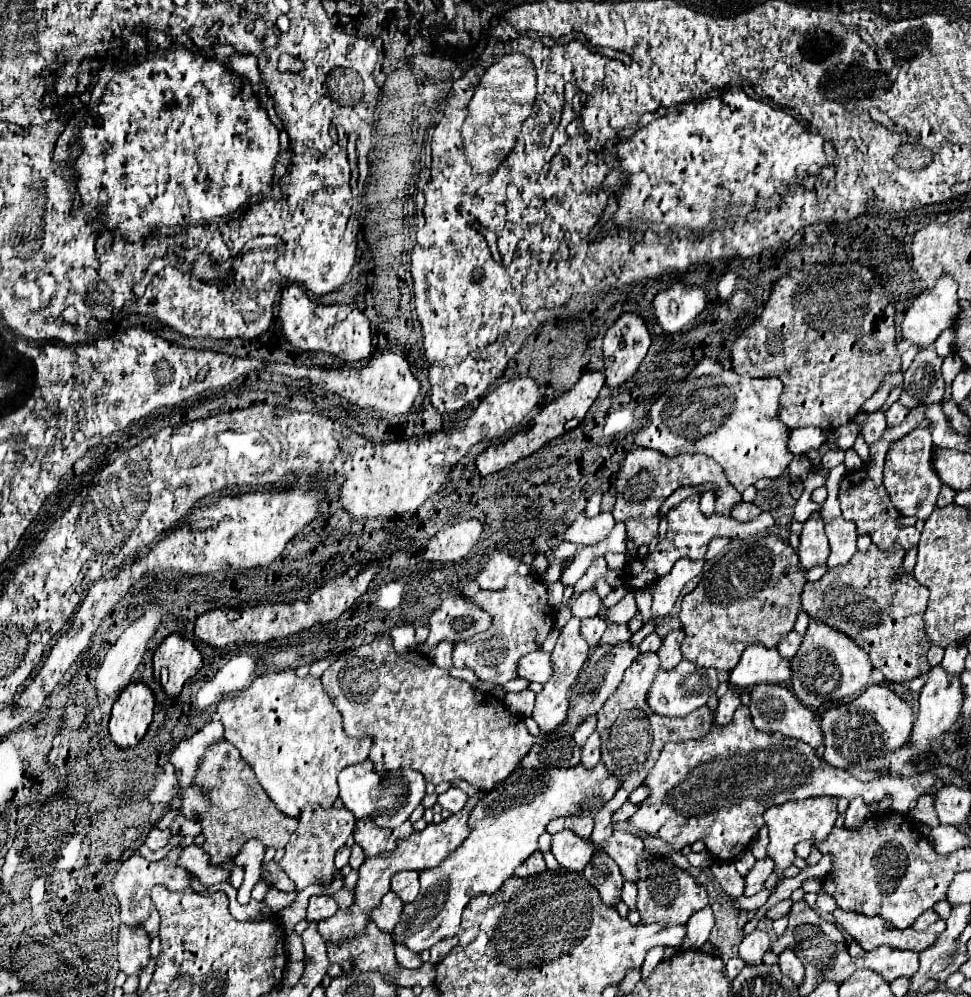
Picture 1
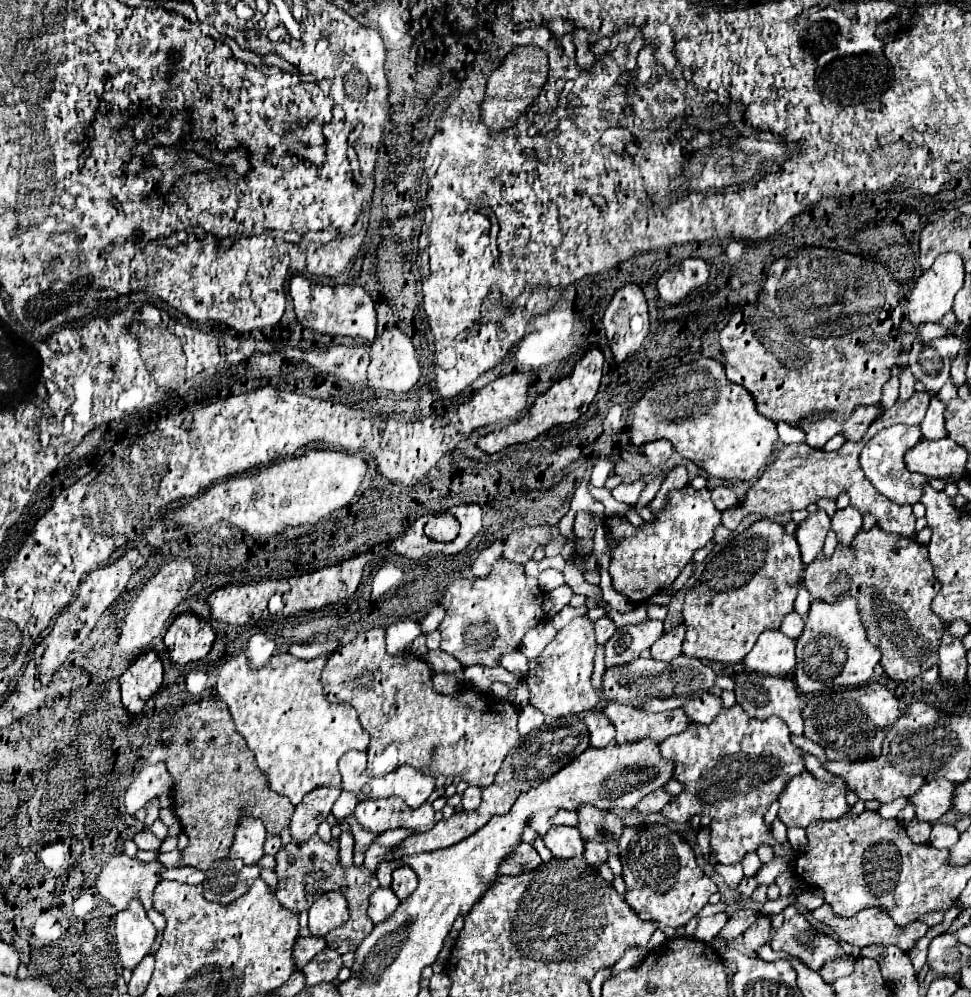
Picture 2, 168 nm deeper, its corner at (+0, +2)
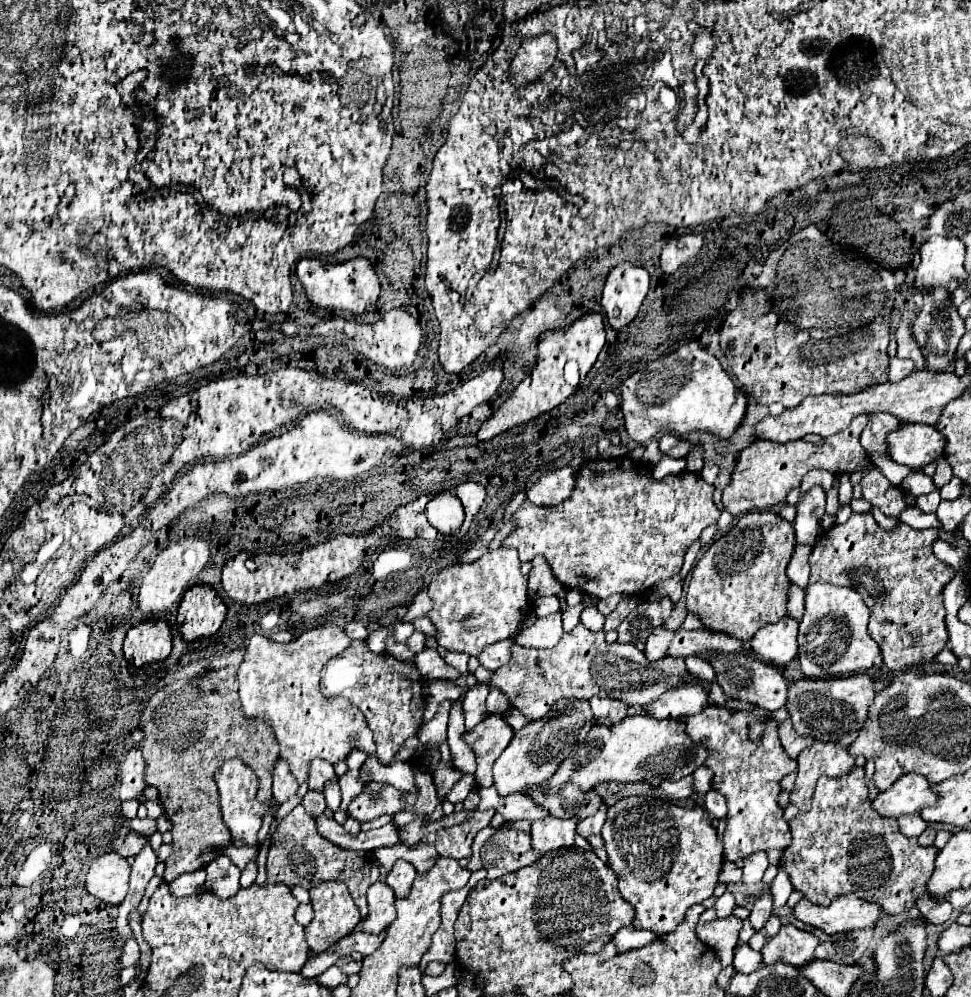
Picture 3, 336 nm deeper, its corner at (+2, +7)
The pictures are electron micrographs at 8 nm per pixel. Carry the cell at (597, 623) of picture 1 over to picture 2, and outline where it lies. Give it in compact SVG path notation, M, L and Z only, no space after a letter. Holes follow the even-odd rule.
M604 616L598 622L594 622L594 632L596 632L596 642L598 644L604 644L616 632L616 624L612 622L612 618Z

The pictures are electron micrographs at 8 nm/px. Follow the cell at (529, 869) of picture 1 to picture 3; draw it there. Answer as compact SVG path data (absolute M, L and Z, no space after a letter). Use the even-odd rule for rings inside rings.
M502 829L494 833L480 851L488 879L498 879L506 873L514 873L536 861L536 853L530 845L530 835L518 829Z

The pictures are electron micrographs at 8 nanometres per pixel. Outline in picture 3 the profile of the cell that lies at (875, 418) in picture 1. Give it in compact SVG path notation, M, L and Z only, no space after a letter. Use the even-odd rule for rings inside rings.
M892 357L890 359L890 381L902 381L914 371L914 361Z

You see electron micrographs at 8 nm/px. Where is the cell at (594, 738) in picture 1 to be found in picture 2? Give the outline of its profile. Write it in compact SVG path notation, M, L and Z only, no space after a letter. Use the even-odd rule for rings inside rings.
M588 712L586 714L586 726L590 734L590 746L594 748L604 748L614 740L614 726L608 722L608 718L602 712Z

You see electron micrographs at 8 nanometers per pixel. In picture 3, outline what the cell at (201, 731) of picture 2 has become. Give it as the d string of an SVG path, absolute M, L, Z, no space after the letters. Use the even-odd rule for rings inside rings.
M174 643L174 651L170 659L162 663L162 667L184 667L178 671L178 679L168 679L166 673L170 669L150 669L150 665L142 667L140 673L134 677L134 687L128 691L128 699L140 701L134 707L136 725L142 729L144 739L138 743L142 749L144 761L146 761L146 785L158 789L158 799L162 803L164 813L172 821L172 855L166 859L166 871L164 881L174 881L178 875L196 871L202 865L198 865L198 853L205 848L215 847L224 849L231 844L231 834L226 825L222 825L222 813L218 809L218 789L214 785L214 769L222 765L222 761L230 757L242 757L250 769L260 779L258 799L268 801L272 797L272 769L278 761L278 741L274 739L274 731L268 721L258 717L246 717L240 705L238 697L238 681L236 671L244 659L245 645L226 653L226 655L182 655L180 643Z

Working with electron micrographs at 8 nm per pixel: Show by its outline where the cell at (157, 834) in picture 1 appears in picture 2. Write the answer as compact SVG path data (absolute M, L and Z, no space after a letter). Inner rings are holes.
M150 830L138 832L138 834L134 836L134 842L136 842L136 846L138 846L140 850L158 850L160 844L162 844L162 840L158 840Z

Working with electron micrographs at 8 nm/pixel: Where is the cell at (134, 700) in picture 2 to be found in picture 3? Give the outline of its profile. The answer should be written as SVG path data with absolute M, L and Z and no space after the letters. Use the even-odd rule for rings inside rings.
M166 621L136 623L124 641L124 655L132 665L132 673L148 663L164 661L172 651L172 633Z

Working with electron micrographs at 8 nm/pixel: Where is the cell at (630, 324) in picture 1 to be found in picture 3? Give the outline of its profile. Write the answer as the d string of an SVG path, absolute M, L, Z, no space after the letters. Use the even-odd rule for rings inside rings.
M622 263L608 273L602 293L602 307L612 329L622 331L636 317L648 287L650 275L644 267Z

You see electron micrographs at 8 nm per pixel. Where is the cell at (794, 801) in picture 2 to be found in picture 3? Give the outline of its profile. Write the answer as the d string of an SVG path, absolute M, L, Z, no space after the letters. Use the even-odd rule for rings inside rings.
M814 741L814 745L804 749L796 761L798 761L798 777L790 793L790 803L796 805L798 809L810 809L818 777L822 773L830 777L848 773L854 767L856 757L852 757L848 749L840 747L838 743Z

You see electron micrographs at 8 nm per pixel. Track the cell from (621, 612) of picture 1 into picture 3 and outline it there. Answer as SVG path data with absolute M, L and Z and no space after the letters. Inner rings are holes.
M586 605L582 609L582 615L580 615L582 623L590 629L590 631L602 631L604 629L604 615L594 607L594 605Z

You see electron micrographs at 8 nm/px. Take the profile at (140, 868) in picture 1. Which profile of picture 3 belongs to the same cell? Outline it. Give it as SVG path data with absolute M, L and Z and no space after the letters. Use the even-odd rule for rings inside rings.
M106 853L90 865L86 889L106 905L120 905L128 893L128 877L128 861L118 853Z

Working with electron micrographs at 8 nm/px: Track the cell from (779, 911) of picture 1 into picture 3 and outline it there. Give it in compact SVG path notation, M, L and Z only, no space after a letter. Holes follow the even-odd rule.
M734 915L724 917L724 919L714 919L710 923L698 923L696 925L696 935L698 939L710 947L716 949L718 959L722 963L722 967L730 967L732 965L732 957L734 957L734 945L738 943L738 931L742 927L742 921L736 919Z

